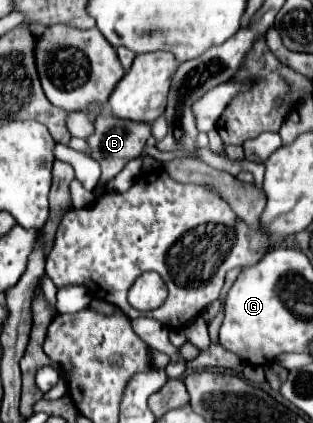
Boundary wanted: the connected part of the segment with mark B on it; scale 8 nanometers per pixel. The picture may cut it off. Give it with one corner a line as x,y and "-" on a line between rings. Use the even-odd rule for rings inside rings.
101,113
95,121
95,133
89,135
87,145
89,145
89,155
101,163
101,179
99,183
105,185
109,179
113,179
127,161
139,157
143,153
143,147
147,139
151,137
151,125
149,123
135,123
135,121
121,121
111,117
109,113

